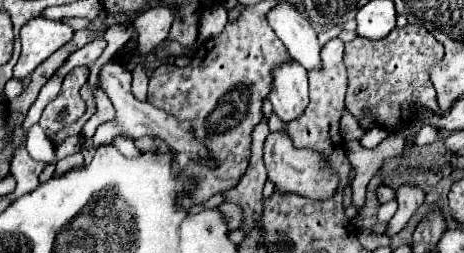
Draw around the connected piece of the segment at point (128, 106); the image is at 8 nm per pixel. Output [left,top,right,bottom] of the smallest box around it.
[93,64,214,166]

